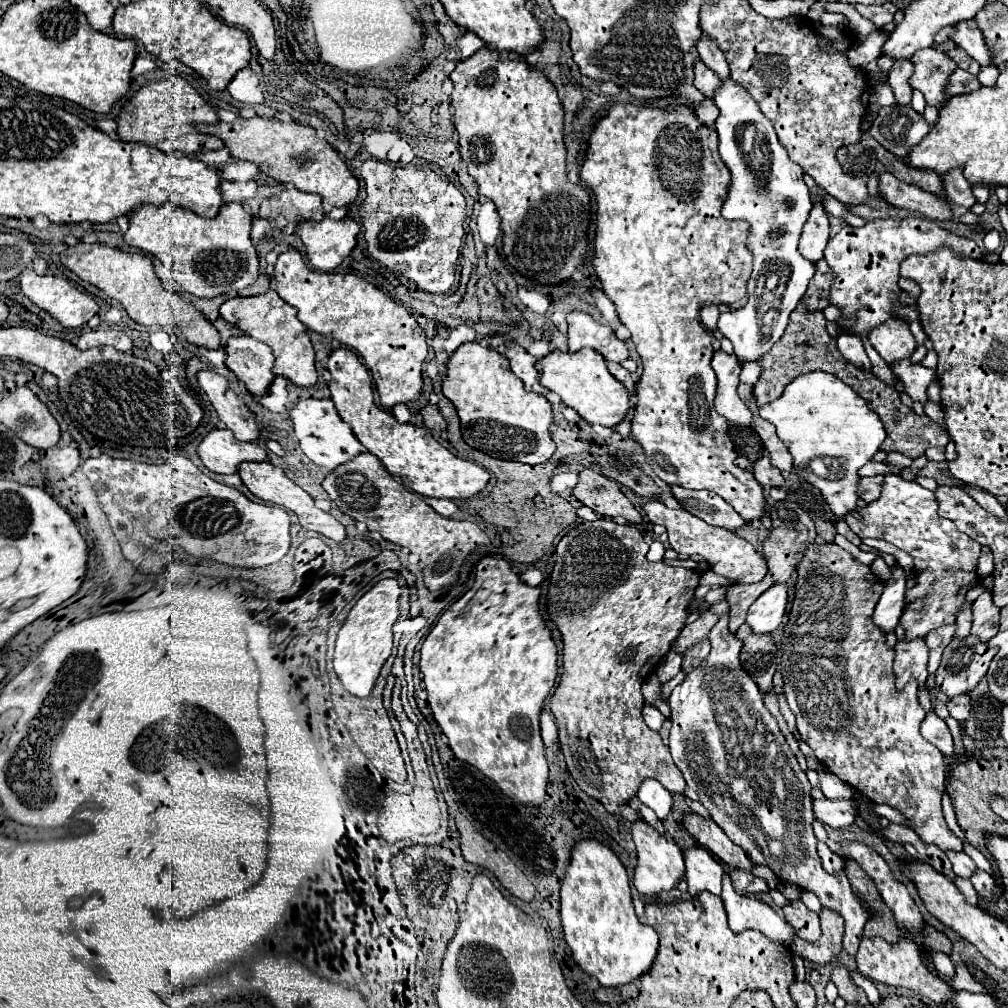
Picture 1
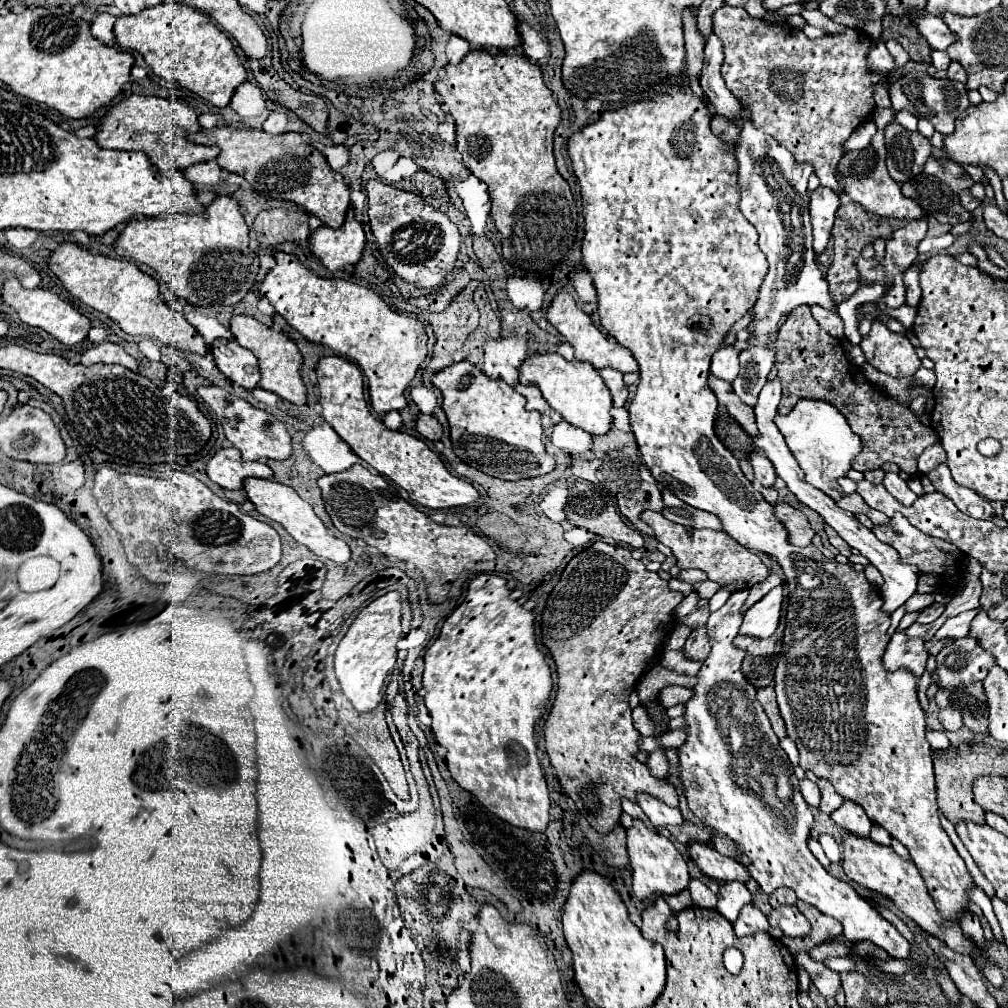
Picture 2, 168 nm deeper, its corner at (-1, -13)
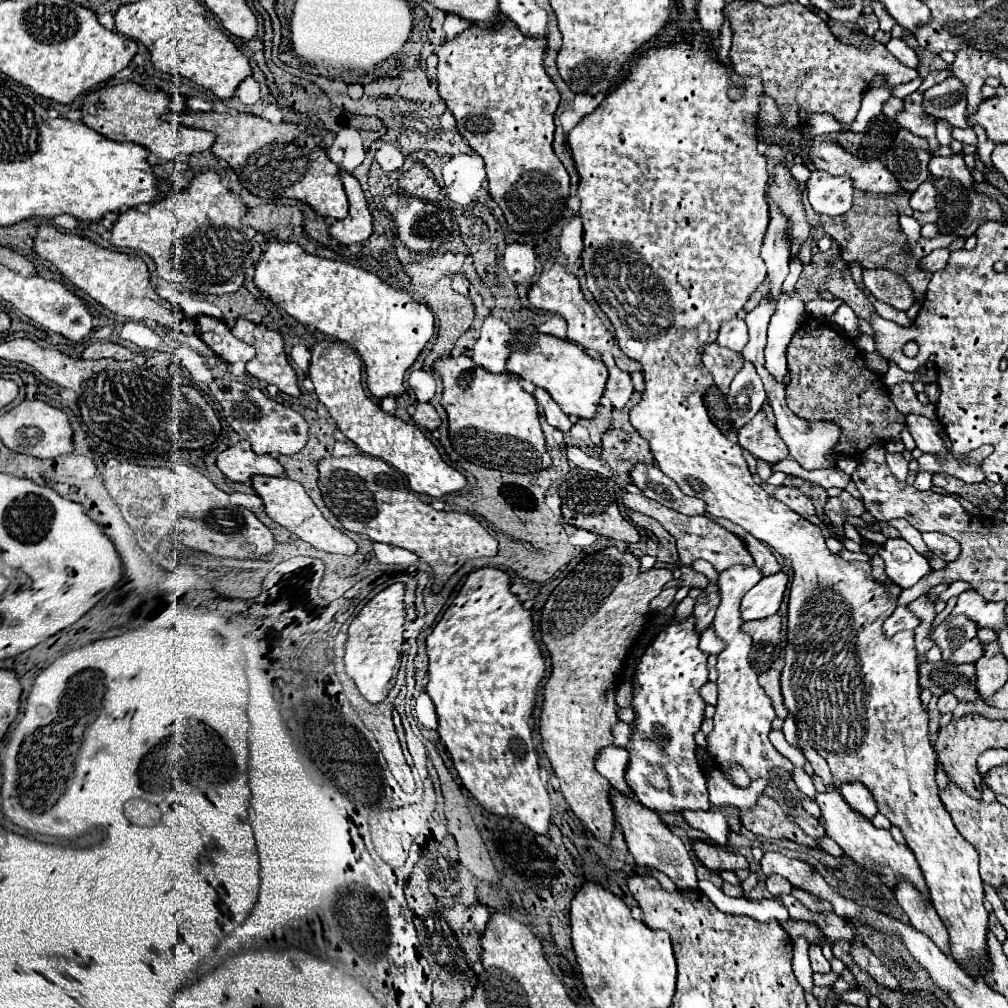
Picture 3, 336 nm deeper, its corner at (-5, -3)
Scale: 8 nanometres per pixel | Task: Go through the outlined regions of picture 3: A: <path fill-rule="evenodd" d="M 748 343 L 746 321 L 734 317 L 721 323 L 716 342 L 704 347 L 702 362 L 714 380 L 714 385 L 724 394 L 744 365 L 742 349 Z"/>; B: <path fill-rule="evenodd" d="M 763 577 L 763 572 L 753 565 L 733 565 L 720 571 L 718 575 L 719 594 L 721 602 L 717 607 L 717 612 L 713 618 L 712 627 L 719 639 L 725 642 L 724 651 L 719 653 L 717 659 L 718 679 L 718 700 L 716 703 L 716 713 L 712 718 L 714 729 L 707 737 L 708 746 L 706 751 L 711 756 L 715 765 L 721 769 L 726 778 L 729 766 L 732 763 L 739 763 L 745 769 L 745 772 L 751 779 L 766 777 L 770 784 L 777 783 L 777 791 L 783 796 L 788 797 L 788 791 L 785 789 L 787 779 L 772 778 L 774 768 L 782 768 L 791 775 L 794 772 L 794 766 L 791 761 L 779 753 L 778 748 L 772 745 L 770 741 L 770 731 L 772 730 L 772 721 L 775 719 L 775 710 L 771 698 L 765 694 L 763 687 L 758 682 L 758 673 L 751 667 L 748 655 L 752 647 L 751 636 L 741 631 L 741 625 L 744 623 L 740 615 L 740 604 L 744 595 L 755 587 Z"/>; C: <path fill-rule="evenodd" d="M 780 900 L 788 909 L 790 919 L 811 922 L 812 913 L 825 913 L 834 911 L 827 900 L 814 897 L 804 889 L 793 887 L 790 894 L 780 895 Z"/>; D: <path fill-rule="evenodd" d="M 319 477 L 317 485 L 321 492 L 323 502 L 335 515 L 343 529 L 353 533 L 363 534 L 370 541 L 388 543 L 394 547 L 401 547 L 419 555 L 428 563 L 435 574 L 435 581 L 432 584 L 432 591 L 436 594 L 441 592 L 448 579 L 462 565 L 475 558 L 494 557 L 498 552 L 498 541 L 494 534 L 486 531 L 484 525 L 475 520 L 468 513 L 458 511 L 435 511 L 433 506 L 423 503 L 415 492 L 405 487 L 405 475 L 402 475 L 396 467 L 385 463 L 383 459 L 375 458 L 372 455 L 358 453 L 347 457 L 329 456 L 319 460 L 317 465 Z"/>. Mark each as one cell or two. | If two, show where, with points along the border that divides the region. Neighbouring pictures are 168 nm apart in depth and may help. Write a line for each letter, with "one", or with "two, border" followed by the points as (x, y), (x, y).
A: two, border (715, 342), (734, 351), (741, 352)
B: one
C: two, border (789, 894), (792, 894), (812, 912)
D: one

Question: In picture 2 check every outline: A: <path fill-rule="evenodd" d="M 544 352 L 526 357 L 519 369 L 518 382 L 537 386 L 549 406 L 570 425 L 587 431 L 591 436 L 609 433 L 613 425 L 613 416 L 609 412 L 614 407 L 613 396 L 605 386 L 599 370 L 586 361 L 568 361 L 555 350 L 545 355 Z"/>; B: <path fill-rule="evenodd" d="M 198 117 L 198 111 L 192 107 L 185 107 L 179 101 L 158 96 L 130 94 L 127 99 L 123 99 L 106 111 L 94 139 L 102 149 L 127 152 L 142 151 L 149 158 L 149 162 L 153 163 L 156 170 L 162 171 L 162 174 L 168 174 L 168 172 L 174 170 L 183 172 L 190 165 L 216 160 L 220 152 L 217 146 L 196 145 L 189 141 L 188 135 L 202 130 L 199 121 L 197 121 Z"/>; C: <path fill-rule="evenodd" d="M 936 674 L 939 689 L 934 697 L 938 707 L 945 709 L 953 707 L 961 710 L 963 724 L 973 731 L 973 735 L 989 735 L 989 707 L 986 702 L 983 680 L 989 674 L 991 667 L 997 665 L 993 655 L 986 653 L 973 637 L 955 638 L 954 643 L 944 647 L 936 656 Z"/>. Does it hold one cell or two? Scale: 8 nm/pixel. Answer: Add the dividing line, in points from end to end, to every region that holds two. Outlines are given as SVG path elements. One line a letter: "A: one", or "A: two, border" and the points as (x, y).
A: one
B: one
C: two, border (981, 682), (973, 682), (953, 689), (939, 686)

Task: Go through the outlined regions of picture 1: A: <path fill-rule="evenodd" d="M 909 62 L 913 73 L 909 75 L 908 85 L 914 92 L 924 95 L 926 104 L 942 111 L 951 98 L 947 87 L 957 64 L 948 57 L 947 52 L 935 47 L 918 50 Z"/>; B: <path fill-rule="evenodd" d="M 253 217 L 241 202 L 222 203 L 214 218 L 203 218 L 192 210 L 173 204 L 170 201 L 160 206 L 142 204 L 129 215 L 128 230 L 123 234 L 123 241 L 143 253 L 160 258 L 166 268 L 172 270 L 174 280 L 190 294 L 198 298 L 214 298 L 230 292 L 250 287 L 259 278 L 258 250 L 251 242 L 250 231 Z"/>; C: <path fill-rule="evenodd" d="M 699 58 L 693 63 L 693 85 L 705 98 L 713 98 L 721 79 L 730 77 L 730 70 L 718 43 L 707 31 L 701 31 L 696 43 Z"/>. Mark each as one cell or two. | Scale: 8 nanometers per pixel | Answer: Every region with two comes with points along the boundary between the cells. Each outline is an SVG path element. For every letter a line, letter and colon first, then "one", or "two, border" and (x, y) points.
A: one
B: one
C: two, border (698, 58), (710, 69), (721, 78)

